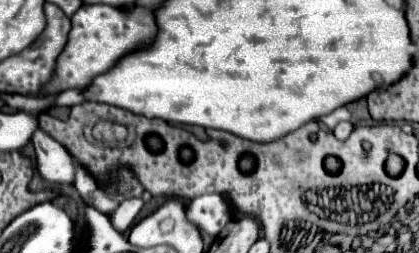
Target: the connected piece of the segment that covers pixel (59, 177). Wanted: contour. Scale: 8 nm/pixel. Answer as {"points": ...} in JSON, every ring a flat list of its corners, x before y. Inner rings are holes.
{"points":[[37,128,37,136,33,136,33,146,37,154,37,170,47,182,61,186,73,182,75,166,67,150,57,140,51,140,51,136]]}

